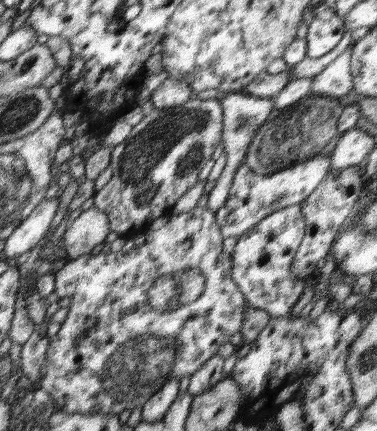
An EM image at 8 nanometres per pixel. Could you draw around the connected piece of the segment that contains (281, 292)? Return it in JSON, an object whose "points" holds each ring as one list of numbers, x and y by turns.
{"points":[[292,204,287,208,271,213,259,221,256,227,246,235,238,236,232,251,231,276,242,294,246,304,256,309,268,311,271,318,282,318,291,314,291,310,304,292,304,280,293,273,294,257,305,237,305,216,301,204]]}

